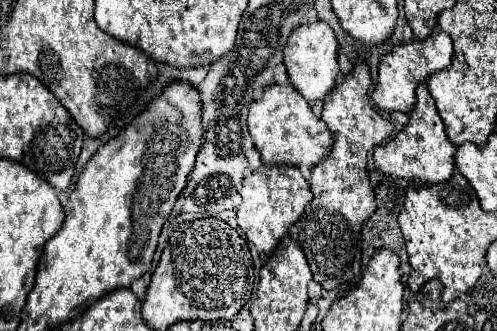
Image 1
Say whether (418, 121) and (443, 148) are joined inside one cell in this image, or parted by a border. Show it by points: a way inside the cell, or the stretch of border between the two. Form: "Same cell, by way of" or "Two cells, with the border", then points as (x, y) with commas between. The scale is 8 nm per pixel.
Same cell, by way of (439, 152)

